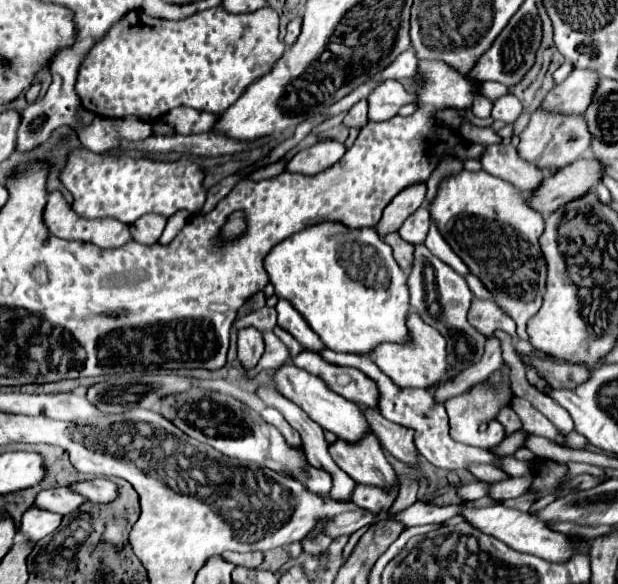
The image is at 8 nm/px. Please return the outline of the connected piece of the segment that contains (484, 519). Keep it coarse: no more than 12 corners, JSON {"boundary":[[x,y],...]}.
{"boundary":[[504,505],[466,509],[472,527],[508,547],[566,563],[586,537],[554,531]]}

